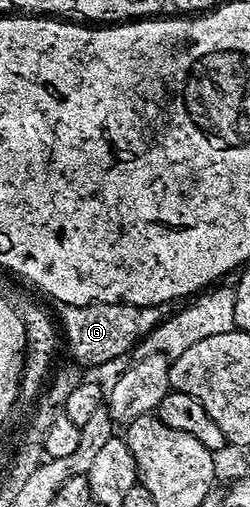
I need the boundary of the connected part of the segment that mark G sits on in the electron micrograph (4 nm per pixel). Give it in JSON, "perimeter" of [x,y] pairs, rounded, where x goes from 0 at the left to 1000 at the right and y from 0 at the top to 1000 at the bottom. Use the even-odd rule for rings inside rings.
{"perimeter":[[[196,586],[192,600],[212,607],[204,607],[204,613],[216,619],[224,615],[240,627],[232,635],[248,645],[256,679],[264,671],[272,694],[288,706],[280,710],[332,728],[408,722],[496,700],[540,677],[548,680],[580,663],[592,663],[648,631],[672,631],[728,606],[716,594],[692,592],[668,592],[640,600],[384,598],[348,600],[344,604],[296,604],[292,598],[272,598],[252,588],[216,586]]]}

